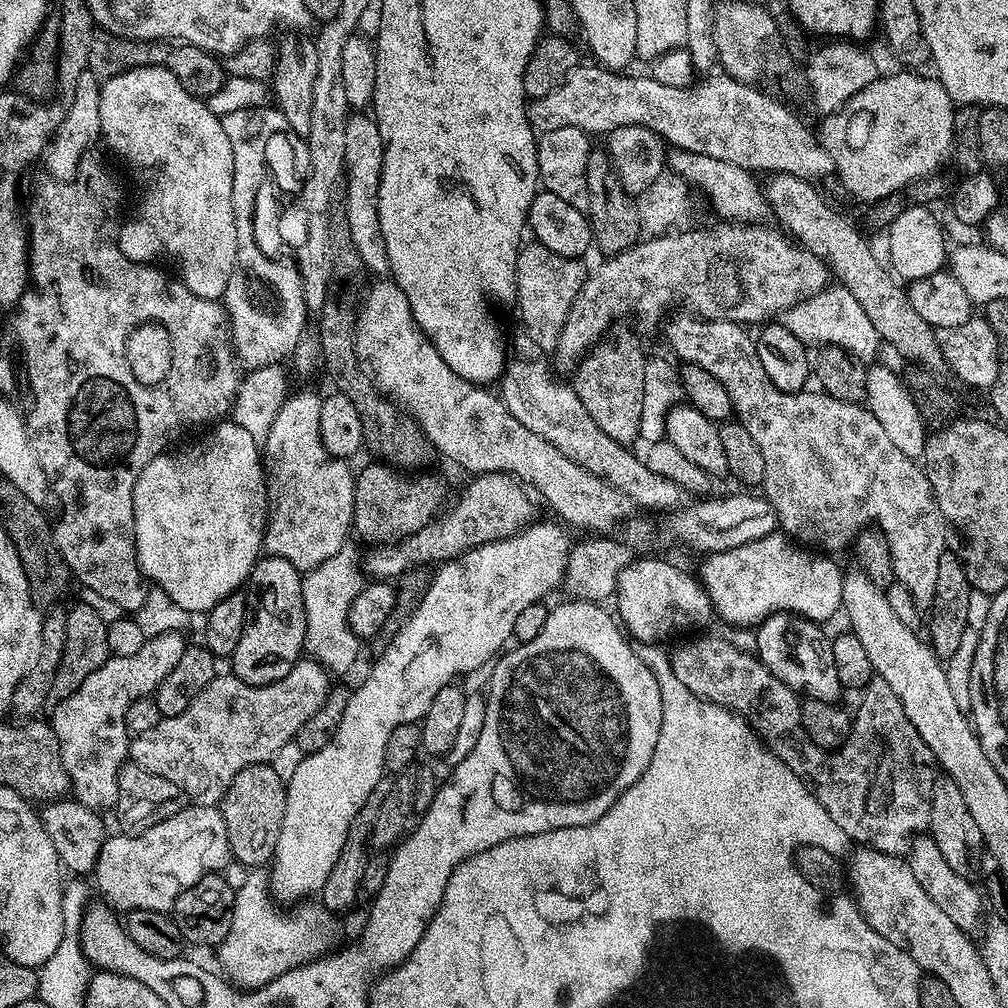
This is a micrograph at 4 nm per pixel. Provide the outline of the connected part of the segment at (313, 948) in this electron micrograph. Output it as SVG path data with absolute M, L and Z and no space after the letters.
M251 869L246 875L248 876L236 888L234 918L230 918L230 934L226 934L226 938L215 949L216 956L220 959L221 969L219 968L219 971L233 985L244 990L261 988L274 978L286 974L291 968L300 968L303 964L310 963L311 960L318 960L337 947L336 924L332 921L335 919L331 915L324 914L320 924L312 924L312 916L308 912L290 916L276 906L278 904L271 892L271 877L267 869Z

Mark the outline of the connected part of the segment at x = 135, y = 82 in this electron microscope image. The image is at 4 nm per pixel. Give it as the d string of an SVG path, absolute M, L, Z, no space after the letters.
M151 64L141 68L131 68L114 78L103 81L100 86L100 113L102 114L102 126L100 134L103 143L108 143L108 148L116 156L124 159L126 167L132 171L132 176L136 179L136 184L141 188L140 192L140 217L132 220L124 229L119 229L118 243L120 253L128 260L133 260L135 264L155 265L156 260L169 260L174 267L180 271L178 275L179 283L186 285L189 290L198 298L203 300L219 301L221 297L229 291L228 283L232 280L232 271L238 267L238 235L235 229L234 214L232 213L232 193L237 191L236 167L238 161L232 145L222 128L221 117L216 116L208 108L207 103L199 96L192 96L186 86L168 68L159 68Z

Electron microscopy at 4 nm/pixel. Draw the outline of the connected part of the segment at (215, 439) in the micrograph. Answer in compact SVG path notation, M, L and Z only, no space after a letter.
M231 418L211 425L205 432L201 440L181 452L168 450L155 456L138 474L132 495L140 570L189 614L207 614L222 598L247 585L248 575L261 559L268 526L268 483L264 481L261 445Z

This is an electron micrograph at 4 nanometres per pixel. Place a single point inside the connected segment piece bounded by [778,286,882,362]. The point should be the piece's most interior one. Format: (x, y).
(833, 316)

